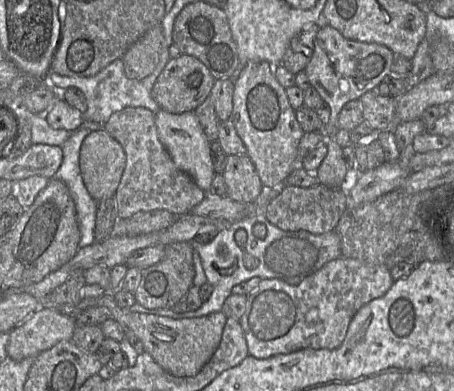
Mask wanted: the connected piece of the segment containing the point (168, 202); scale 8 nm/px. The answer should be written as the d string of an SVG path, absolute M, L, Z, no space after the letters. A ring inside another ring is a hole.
M127 107L117 111L104 124L104 130L120 143L126 155L126 166L115 194L119 219L151 210L167 210L177 217L186 215L206 197L206 192L173 162L159 139L155 113L149 109Z

